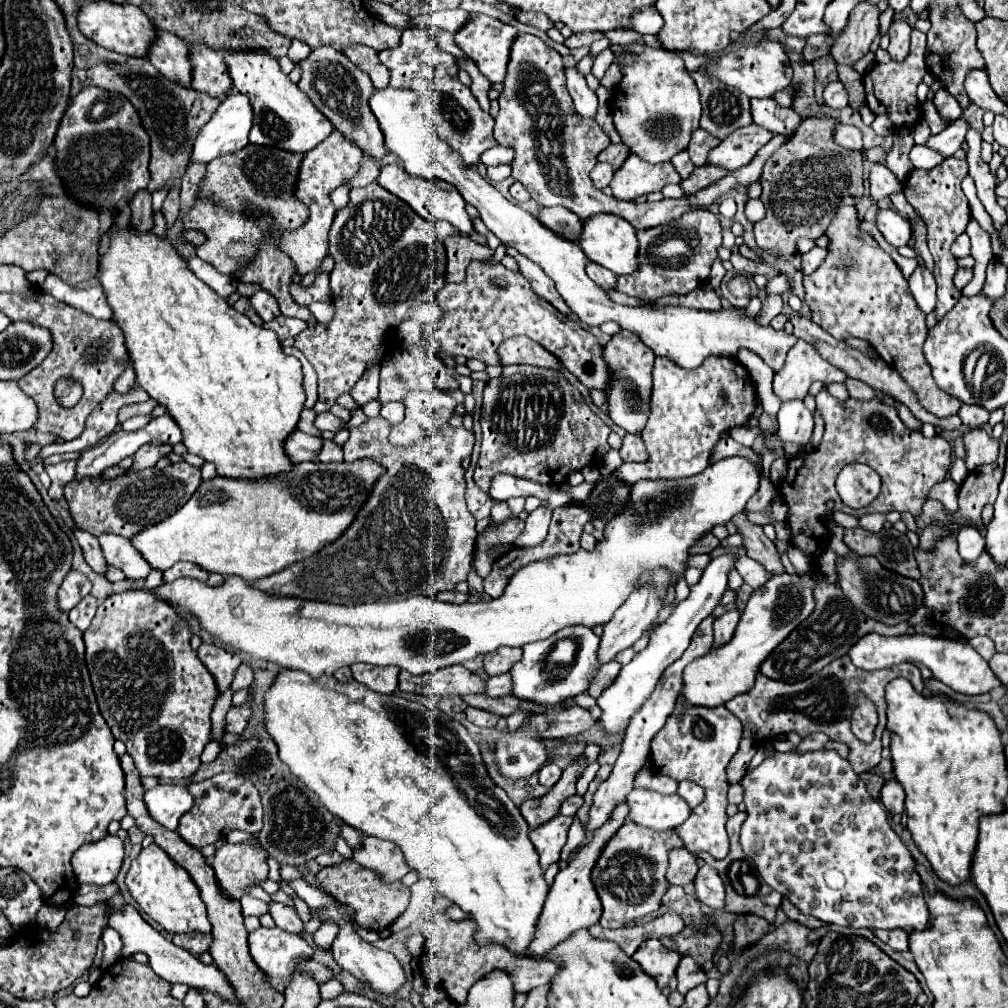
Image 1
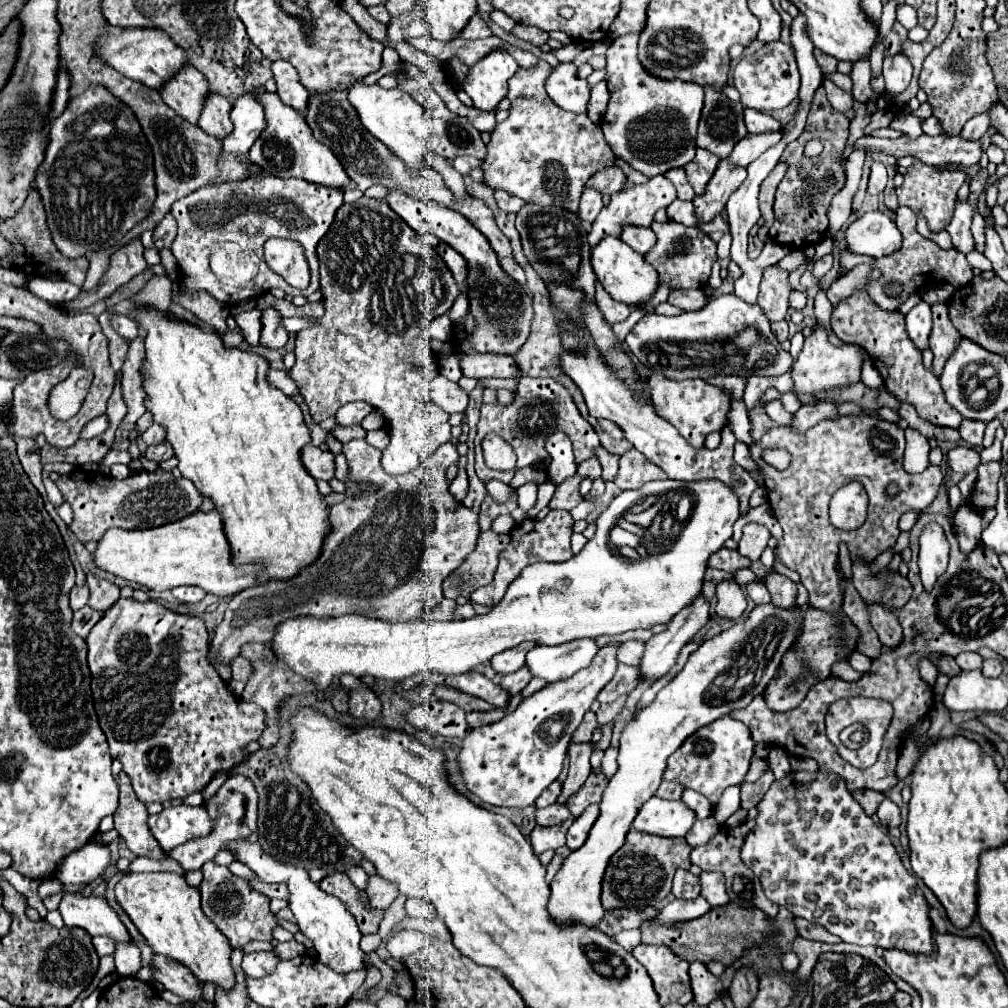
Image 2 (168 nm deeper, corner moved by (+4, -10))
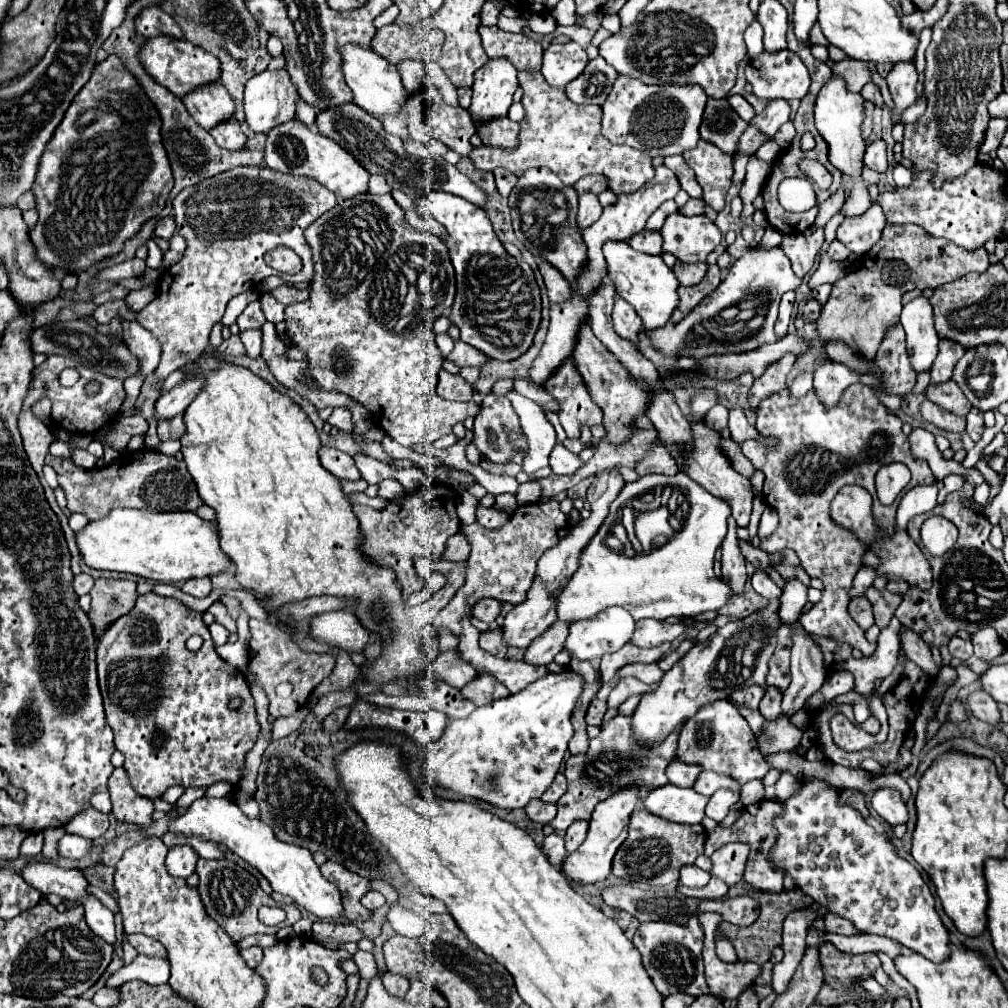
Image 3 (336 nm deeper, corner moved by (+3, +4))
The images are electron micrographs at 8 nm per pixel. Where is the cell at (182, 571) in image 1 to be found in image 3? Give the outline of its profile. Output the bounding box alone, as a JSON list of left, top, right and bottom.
[181,576,211,598]

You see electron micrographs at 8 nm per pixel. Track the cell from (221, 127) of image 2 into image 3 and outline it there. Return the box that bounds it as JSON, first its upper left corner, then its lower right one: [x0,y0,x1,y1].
[209,118,245,150]

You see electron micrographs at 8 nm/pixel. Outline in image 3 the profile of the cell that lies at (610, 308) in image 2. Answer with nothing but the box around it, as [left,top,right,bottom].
[613,298,641,344]

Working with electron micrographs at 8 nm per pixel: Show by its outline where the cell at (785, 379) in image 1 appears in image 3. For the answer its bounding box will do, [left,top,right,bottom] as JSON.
[815,224,989,360]

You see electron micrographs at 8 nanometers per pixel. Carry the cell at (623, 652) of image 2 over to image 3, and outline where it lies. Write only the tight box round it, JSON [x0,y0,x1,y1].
[631,620,685,648]

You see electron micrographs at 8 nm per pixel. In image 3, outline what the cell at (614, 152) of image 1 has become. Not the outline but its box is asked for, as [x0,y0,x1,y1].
[573,174,607,194]

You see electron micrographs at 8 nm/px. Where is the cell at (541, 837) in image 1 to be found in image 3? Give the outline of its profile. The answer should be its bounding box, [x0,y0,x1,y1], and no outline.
[547,716,679,830]

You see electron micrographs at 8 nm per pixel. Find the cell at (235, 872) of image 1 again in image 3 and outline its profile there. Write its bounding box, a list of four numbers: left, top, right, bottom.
[197,858,301,942]

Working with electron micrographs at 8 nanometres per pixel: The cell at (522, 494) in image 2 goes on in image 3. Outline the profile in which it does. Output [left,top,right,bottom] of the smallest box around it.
[507,390,555,474]

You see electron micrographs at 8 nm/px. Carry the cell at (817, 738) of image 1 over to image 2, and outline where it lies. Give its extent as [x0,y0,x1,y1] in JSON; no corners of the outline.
[740,770,772,811]

